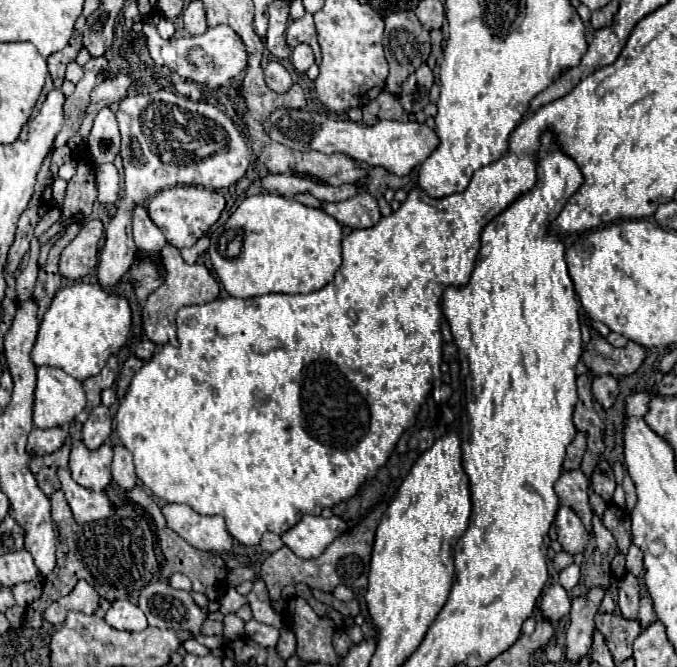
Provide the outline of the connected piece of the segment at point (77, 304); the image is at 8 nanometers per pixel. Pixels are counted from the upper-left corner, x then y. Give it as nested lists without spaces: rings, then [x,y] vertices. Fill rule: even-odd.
[[[75,282],[63,286],[51,300],[39,324],[31,360],[37,366],[63,368],[77,380],[87,380],[101,372],[107,358],[121,350],[131,330],[131,308],[123,296],[103,290],[97,282]]]

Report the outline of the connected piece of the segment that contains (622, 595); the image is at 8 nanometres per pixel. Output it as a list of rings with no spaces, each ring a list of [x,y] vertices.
[[[625,574],[619,582],[619,598],[617,598],[617,606],[619,612],[625,618],[637,618],[637,610],[639,610],[639,600],[641,600],[641,588],[639,582],[633,574]]]

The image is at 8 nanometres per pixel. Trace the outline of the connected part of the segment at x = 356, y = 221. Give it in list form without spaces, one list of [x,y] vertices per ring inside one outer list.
[[[367,192],[355,194],[343,202],[321,202],[321,208],[337,222],[351,228],[371,228],[381,220],[379,204]]]

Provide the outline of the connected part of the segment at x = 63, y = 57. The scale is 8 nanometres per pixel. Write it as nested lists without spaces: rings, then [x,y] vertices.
[[[67,46],[63,48],[61,52],[55,52],[47,58],[47,68],[49,68],[49,76],[47,76],[47,86],[45,90],[51,90],[51,88],[59,88],[65,80],[65,68],[69,62],[75,60],[77,52],[81,50],[81,46]]]

